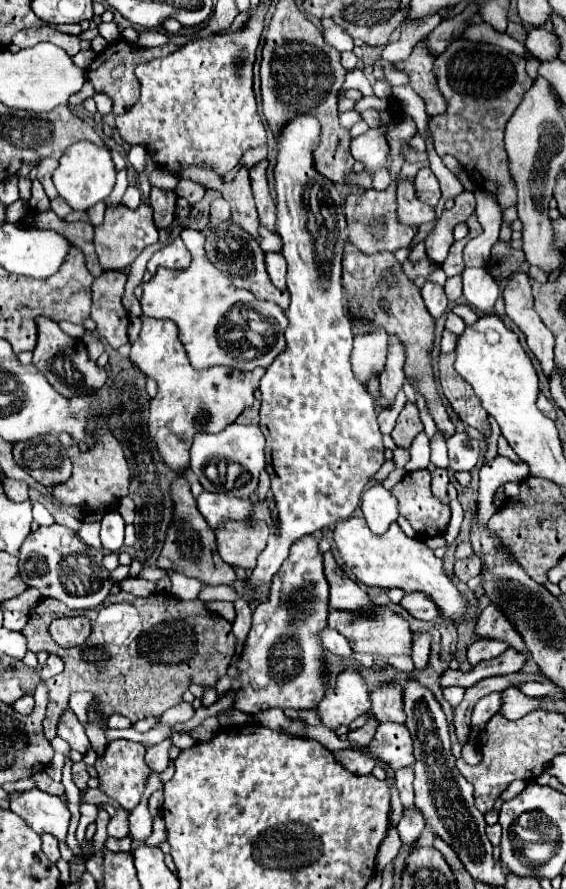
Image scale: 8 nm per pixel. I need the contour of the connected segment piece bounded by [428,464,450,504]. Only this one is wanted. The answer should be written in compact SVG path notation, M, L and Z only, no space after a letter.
M430 464L428 472L432 474L432 494L436 494L440 500L444 500L448 504L448 496L446 496L446 484L448 484L448 472Z

